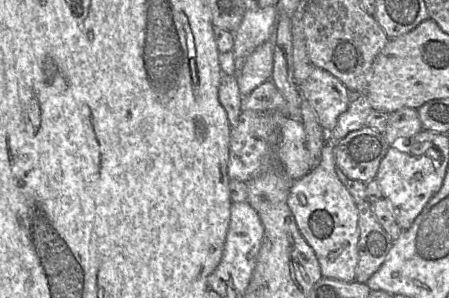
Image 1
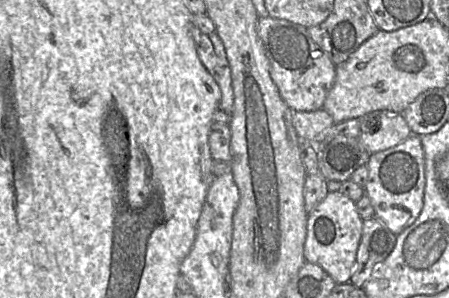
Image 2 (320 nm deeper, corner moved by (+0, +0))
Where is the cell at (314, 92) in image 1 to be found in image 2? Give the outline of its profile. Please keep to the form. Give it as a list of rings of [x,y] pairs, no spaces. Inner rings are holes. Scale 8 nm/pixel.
[[[268,15],[258,18],[257,35],[269,62],[270,76],[286,105],[292,111],[300,112],[321,109],[333,86],[336,66],[312,40],[307,28]]]

